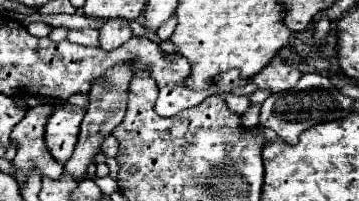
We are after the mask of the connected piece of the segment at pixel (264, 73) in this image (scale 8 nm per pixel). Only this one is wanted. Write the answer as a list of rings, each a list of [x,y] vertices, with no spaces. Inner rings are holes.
[[[275,56],[269,66],[265,66],[257,76],[251,78],[251,82],[257,88],[271,88],[273,92],[281,92],[281,90],[293,88],[299,82],[299,78],[301,78],[301,72],[295,66],[281,62]]]

